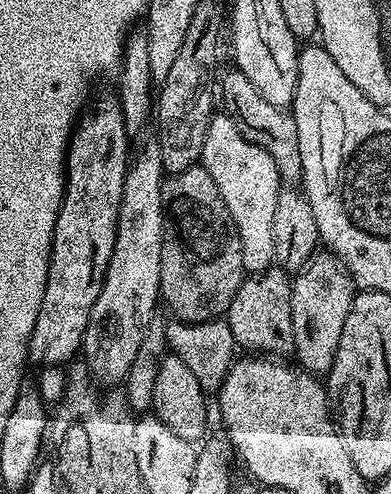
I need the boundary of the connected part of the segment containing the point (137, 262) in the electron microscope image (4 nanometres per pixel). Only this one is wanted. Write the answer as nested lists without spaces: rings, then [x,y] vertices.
[[[157,142],[146,144],[136,156],[133,156],[127,177],[124,178],[123,183],[123,201],[120,202],[119,211],[119,225],[116,226],[114,253],[111,255],[110,265],[106,269],[105,279],[102,281],[101,293],[98,294],[98,301],[94,302],[94,307],[90,311],[89,323],[86,325],[85,335],[82,344],[82,356],[88,364],[87,370],[90,372],[91,378],[100,385],[116,385],[116,382],[124,381],[128,378],[128,371],[134,365],[134,361],[139,355],[139,346],[142,345],[144,334],[147,327],[152,323],[152,320],[157,318],[158,311],[156,311],[156,303],[161,302],[160,298],[160,265],[161,265],[161,245],[164,240],[164,207],[161,205],[161,185],[164,180],[163,163],[161,161],[160,147]]]

